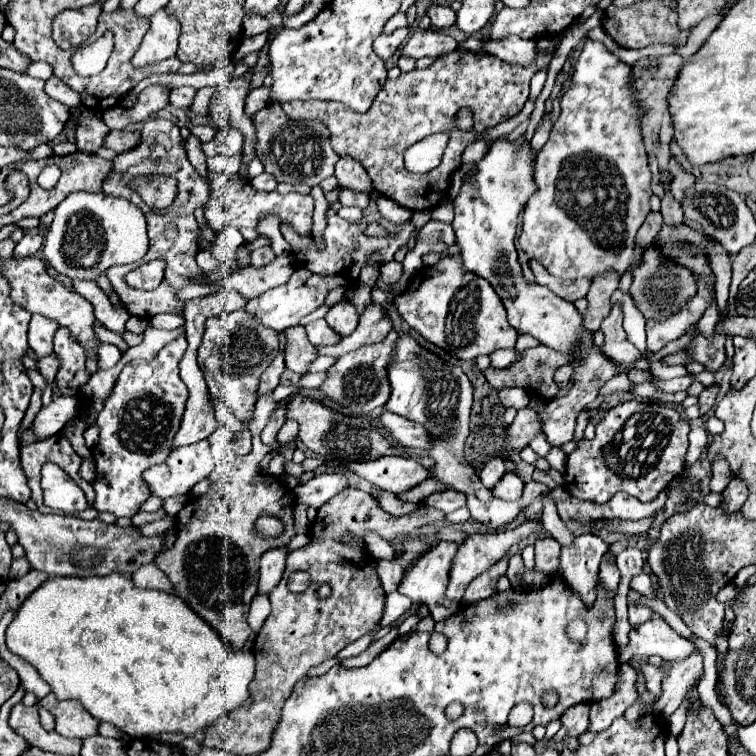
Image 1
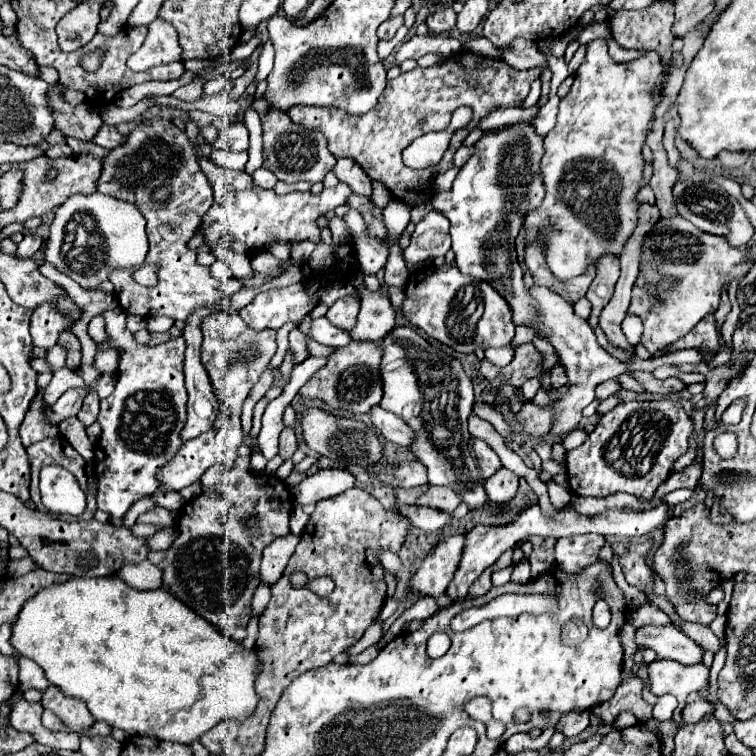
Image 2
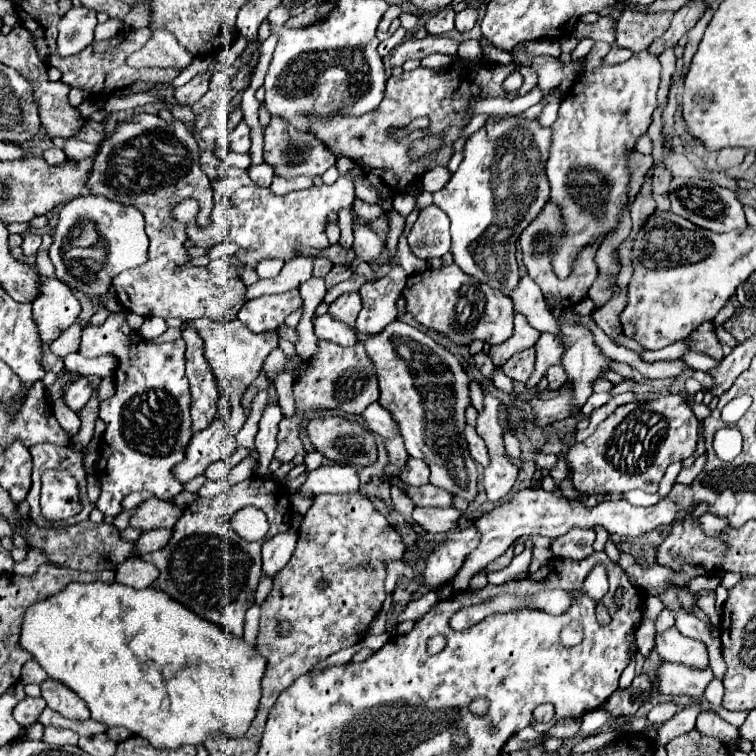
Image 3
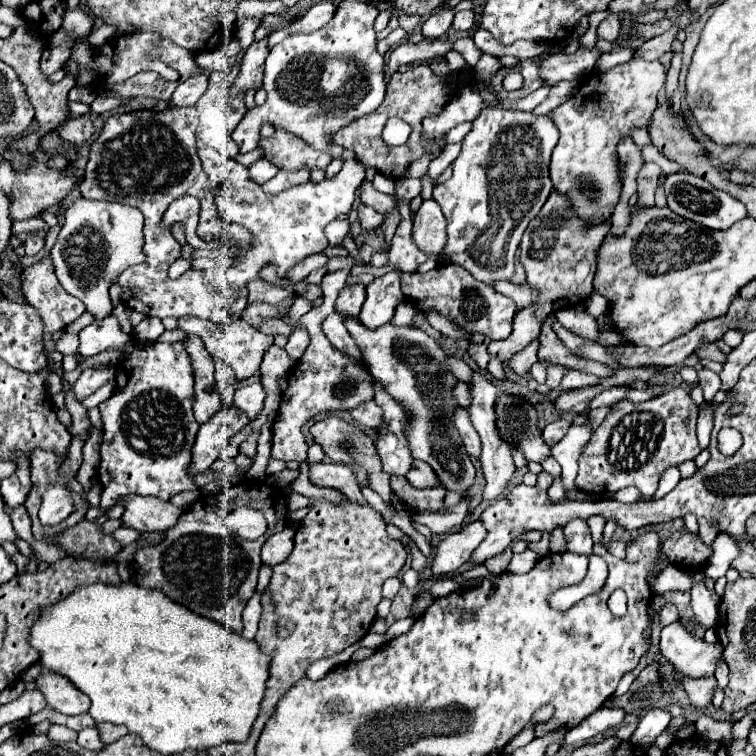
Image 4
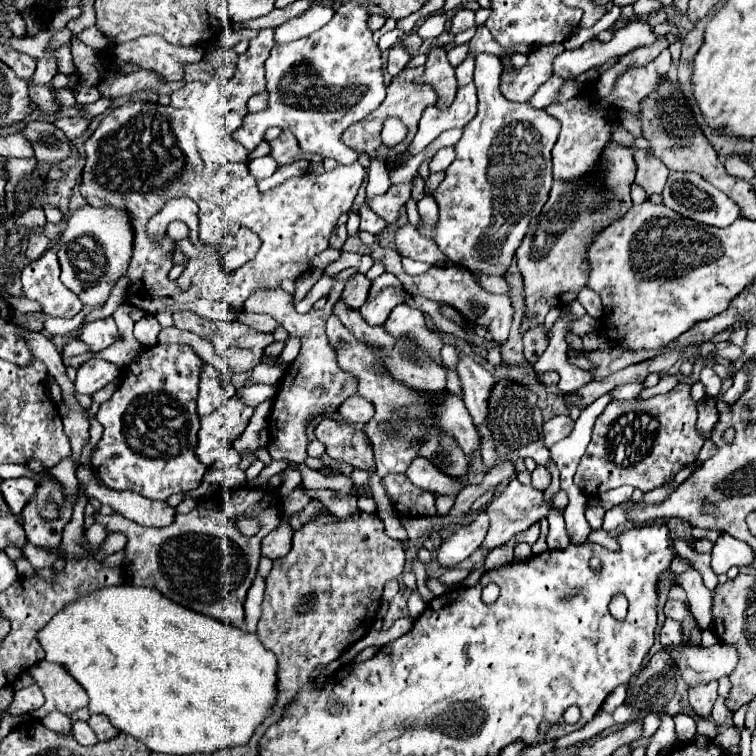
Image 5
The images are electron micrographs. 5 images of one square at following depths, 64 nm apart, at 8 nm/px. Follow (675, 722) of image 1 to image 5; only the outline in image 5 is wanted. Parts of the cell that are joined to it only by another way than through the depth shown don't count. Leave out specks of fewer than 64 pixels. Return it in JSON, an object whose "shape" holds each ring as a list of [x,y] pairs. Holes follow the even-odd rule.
{"shape":[[[710,682],[704,686],[696,686],[690,690],[690,706],[700,718],[710,718],[712,706],[718,698],[718,682]]]}

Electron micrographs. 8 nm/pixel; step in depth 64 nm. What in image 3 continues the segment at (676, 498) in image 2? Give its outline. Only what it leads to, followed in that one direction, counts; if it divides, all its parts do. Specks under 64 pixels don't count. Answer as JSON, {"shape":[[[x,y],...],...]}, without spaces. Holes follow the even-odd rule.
{"shape":[[[631,490],[624,494],[624,500],[634,506],[651,506],[659,502],[662,498],[658,493],[647,494],[641,490]]]}

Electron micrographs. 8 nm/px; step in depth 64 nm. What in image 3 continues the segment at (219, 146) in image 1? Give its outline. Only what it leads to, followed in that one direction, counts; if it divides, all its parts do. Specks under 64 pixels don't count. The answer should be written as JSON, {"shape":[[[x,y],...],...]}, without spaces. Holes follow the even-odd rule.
{"shape":[[[242,120],[242,122],[232,130],[232,150],[234,150],[234,152],[248,152],[250,146],[252,146],[250,126]]]}

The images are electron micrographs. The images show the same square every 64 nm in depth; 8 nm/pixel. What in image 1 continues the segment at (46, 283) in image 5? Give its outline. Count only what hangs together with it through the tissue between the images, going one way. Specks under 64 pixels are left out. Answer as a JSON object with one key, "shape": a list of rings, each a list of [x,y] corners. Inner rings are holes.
{"shape":[[[32,314],[28,328],[28,342],[38,358],[44,358],[52,352],[52,340],[58,328],[60,326],[56,324],[56,320],[50,320],[42,314]]]}

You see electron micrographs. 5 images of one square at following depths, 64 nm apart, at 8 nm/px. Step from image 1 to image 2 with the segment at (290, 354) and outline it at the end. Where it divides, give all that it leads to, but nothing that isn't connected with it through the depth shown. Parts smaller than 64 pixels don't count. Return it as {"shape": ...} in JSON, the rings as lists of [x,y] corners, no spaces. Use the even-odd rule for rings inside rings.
{"shape":[[[294,328],[288,338],[290,338],[290,350],[296,352],[294,362],[298,364],[298,362],[302,362],[304,358],[308,358],[308,348],[306,348],[306,338],[304,338],[304,334],[302,334],[298,328]]]}

